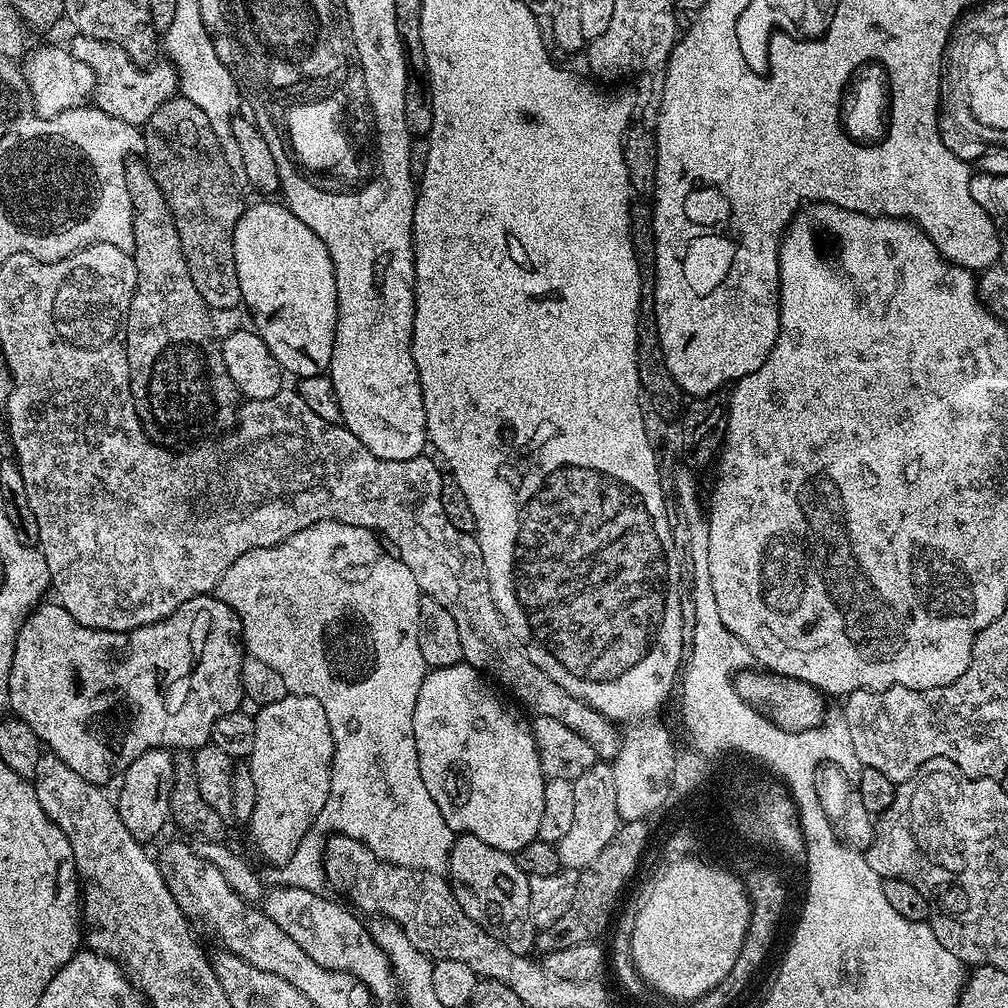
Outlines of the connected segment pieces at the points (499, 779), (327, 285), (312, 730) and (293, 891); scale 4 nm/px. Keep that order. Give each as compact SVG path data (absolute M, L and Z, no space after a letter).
M463 662L428 670L414 704L414 742L418 750L418 766L422 774L422 782L426 782L426 790L430 790L430 798L434 798L438 810L442 810L442 818L446 818L453 833L473 836L486 842L486 846L494 846L498 850L513 854L520 852L531 840L539 837L540 823L544 813L544 781L546 777L538 762L538 750L534 746L532 725L527 719L524 721L523 715L525 716L525 713L519 707L513 706L501 695L497 685L485 673L479 672L472 665Z
M268 198L261 200L264 200L261 204L249 203L245 207L234 230L234 266L238 266L243 307L250 313L254 330L262 342L270 346L270 354L274 354L289 377L323 376L332 361L336 337L336 275L330 250L326 250L326 242L283 203L271 204Z
M291 694L278 702L259 705L254 716L254 750L247 757L247 775L252 777L256 801L250 809L248 832L264 860L284 864L295 857L308 831L320 818L330 790L334 742L322 702Z
M276 888L262 902L262 909L294 938L294 942L298 942L302 950L306 950L306 954L310 954L310 958L314 958L314 962L318 962L318 966L357 976L377 998L391 990L394 977L388 957L377 946L366 924L342 905L324 896L315 896L306 888Z

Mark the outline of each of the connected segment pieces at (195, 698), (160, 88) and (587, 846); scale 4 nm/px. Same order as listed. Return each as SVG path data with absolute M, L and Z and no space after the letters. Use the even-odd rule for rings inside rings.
M215 594L207 596L195 596L190 598L190 602L182 602L174 614L170 614L164 620L154 622L150 626L135 628L129 632L107 632L106 630L94 630L87 628L76 622L76 619L64 609L58 602L41 603L39 606L29 612L28 617L24 619L24 624L18 630L18 638L14 646L14 662L10 666L10 686L8 687L8 707L11 715L17 720L26 722L51 755L56 756L74 774L86 778L86 782L97 786L107 785L107 780L112 775L119 773L128 767L130 762L146 750L151 748L167 748L177 750L176 748L189 748L195 750L201 748L203 744L209 743L212 739L214 722L222 718L222 714L230 714L241 707L240 700L245 699L240 681L240 671L242 662L246 655L246 649L241 640L240 619L234 614L226 602L222 602Z
M73 35L70 51L78 62L92 71L94 81L94 104L101 108L105 117L117 116L122 122L143 126L167 100L178 92L176 69L168 62L151 66L138 66L118 46L89 36Z
M597 762L586 770L578 779L572 781L574 786L574 823L570 830L555 845L561 865L565 869L583 870L606 850L606 842L614 838L617 828L622 821L616 805L616 783L612 773L612 765L608 762Z

